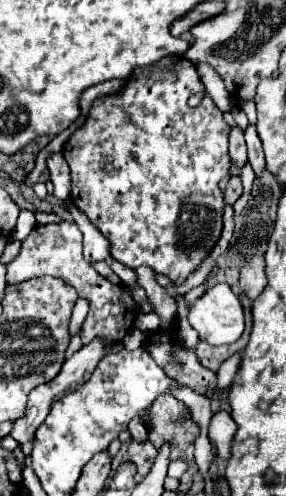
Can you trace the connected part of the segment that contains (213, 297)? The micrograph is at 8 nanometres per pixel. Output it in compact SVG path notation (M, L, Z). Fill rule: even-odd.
M227 284L207 290L189 310L189 322L199 338L213 346L237 342L245 328L241 302Z

